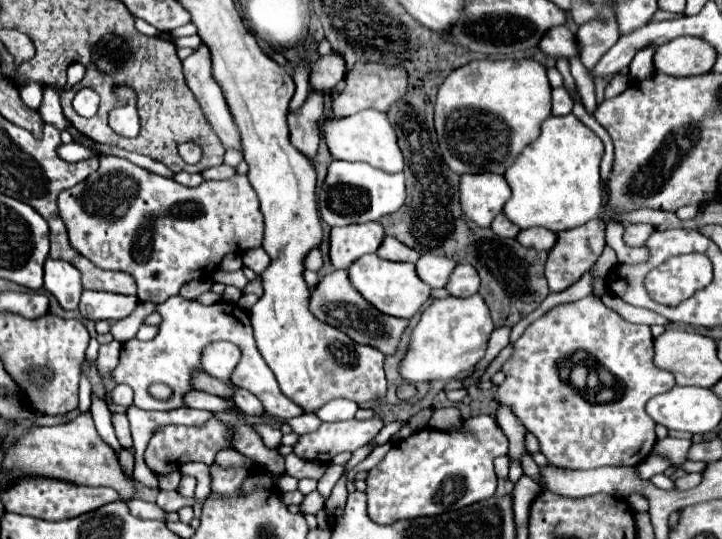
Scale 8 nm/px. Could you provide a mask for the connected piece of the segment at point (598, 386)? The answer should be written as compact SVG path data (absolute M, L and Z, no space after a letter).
M593 295L575 301L575 303L565 303L565 305L557 305L553 307L549 313L545 313L541 319L537 319L535 323L531 323L525 333L515 341L513 345L513 353L511 357L503 363L501 371L505 373L505 381L495 389L493 393L493 401L499 405L505 405L521 423L527 431L531 431L537 441L539 441L539 449L541 453L547 457L547 461L551 465L557 467L567 467L567 469L597 469L597 467L635 467L639 465L653 449L657 437L655 437L655 421L647 415L645 405L651 397L665 393L669 389L675 387L675 377L671 373L667 373L665 369L655 367L653 363L653 335L651 329L647 325L633 325L623 321L615 311L611 311L609 307L605 307L599 299L595 299Z

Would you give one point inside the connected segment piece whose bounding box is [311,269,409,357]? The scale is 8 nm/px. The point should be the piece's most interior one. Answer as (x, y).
(335, 301)

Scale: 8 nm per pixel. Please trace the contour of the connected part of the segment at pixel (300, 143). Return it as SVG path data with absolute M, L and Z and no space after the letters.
M311 89L305 103L297 109L297 113L289 113L289 131L291 143L307 153L309 159L317 153L319 147L319 131L317 123L323 117L323 91Z

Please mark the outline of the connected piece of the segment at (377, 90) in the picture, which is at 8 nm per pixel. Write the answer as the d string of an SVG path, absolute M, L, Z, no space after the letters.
M355 61L349 69L349 75L343 81L343 89L333 97L333 115L335 117L349 117L359 113L361 109L377 109L387 111L395 101L401 101L407 93L407 71L399 69L397 65L375 65L375 61Z

